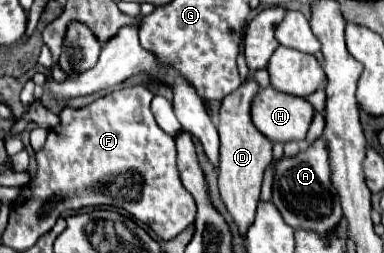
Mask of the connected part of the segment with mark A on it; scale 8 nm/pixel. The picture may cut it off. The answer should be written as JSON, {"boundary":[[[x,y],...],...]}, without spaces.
{"boundary":[[[318,138],[314,144],[308,146],[308,150],[302,150],[300,154],[276,162],[272,202],[284,216],[286,224],[290,224],[292,228],[314,230],[322,236],[328,236],[334,230],[334,226],[342,218],[342,208],[338,192],[330,180],[330,174],[332,170],[330,170],[328,144],[324,138]]]}

